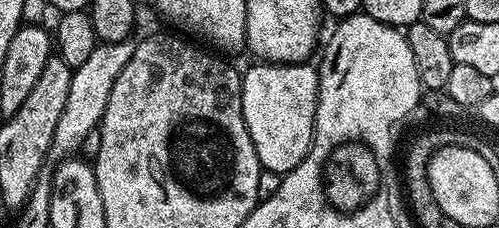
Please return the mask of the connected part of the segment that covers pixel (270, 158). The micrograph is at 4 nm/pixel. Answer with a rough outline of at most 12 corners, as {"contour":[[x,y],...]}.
{"contour":[[253,63],[241,106],[262,170],[313,148],[319,73]]}

